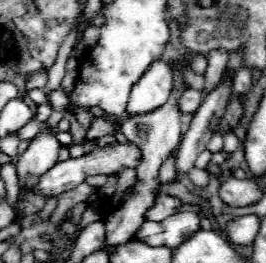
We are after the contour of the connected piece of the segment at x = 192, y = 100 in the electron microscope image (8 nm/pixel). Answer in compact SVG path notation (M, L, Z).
M185 89L179 97L179 111L181 113L195 113L195 109L201 105L201 91L197 89Z

